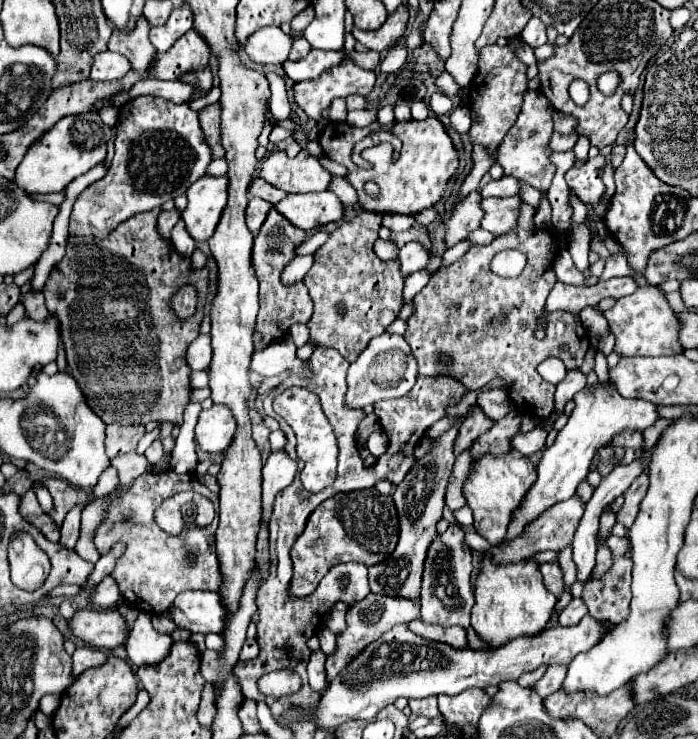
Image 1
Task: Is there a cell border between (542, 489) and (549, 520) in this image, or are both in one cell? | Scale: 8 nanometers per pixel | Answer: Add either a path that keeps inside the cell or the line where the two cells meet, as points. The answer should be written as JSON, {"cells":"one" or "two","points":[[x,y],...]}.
{"cells":"two","points":[[505,542],[521,535],[528,523],[535,521],[544,511],[553,507],[556,503],[561,503],[575,496]]}

